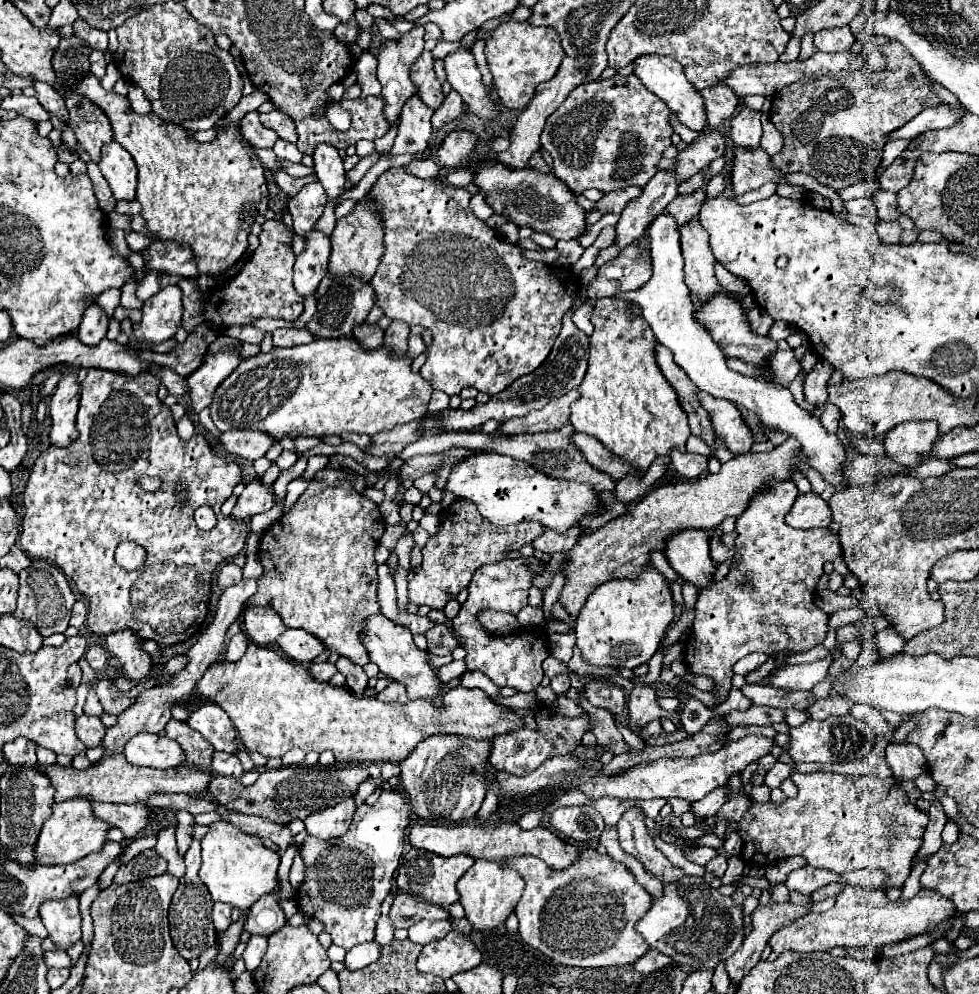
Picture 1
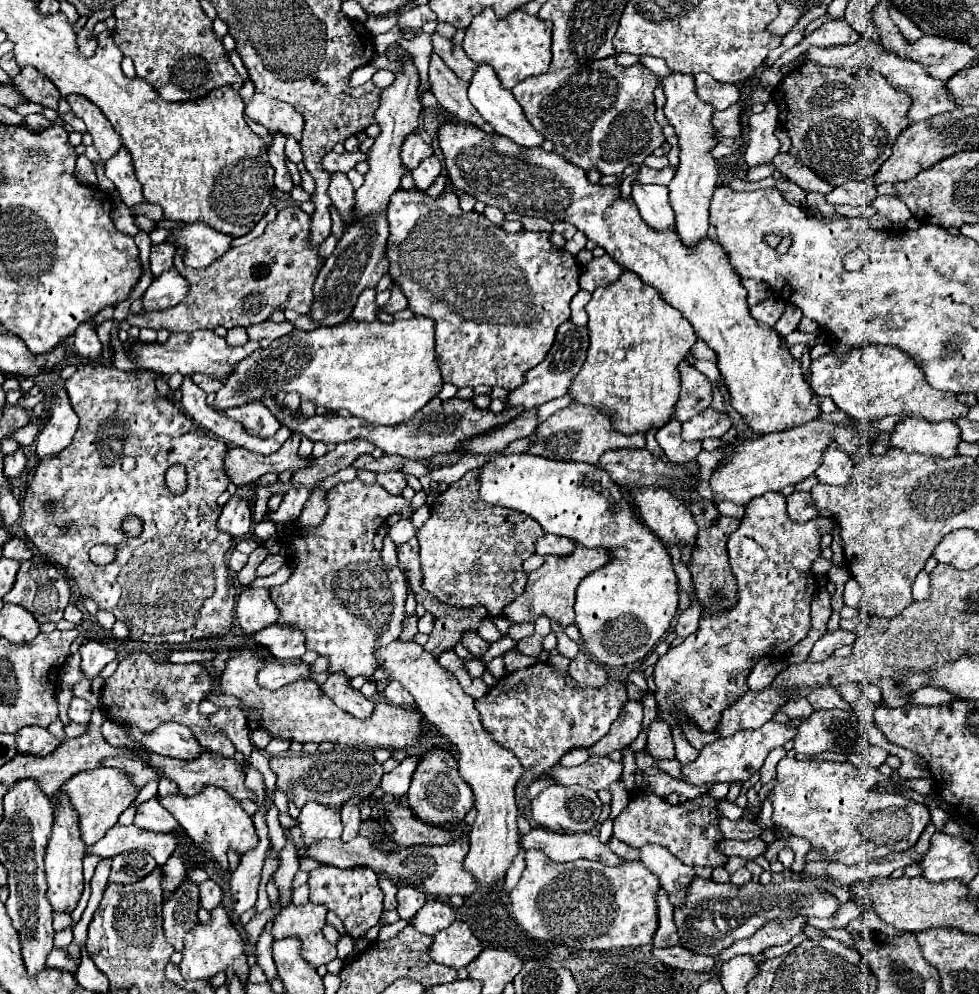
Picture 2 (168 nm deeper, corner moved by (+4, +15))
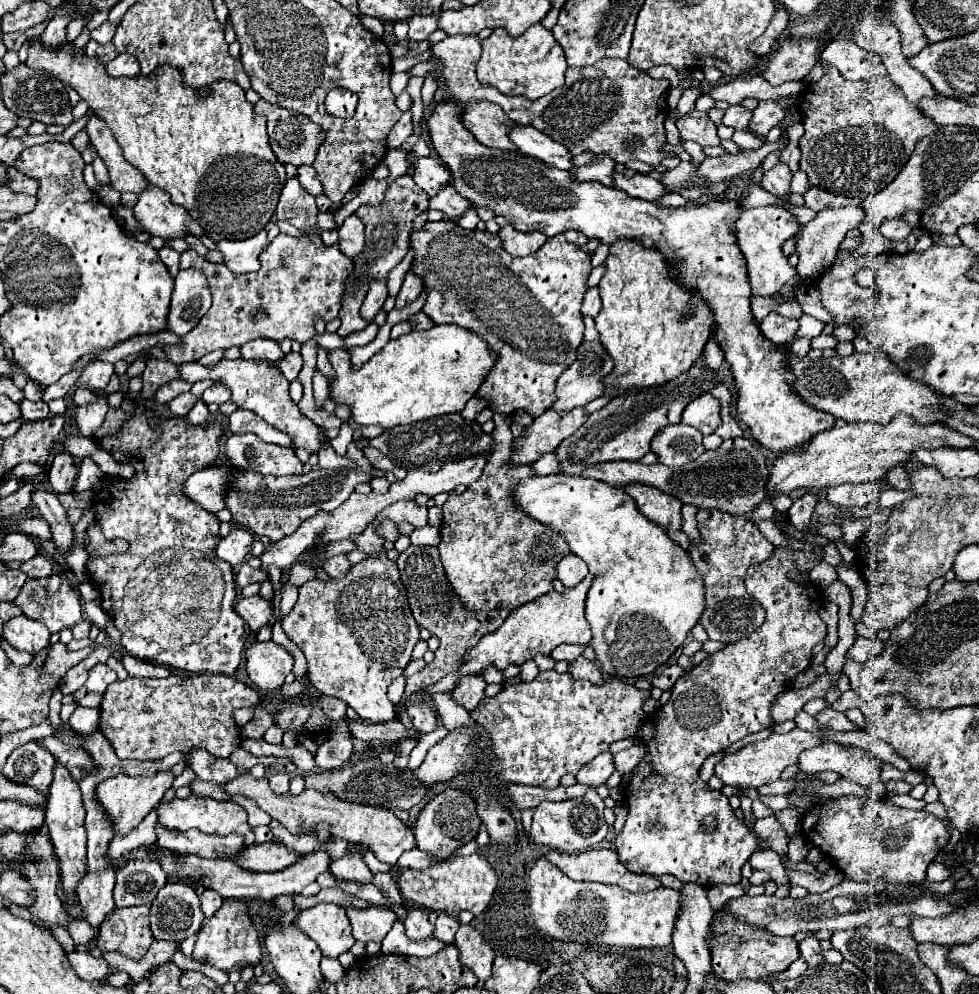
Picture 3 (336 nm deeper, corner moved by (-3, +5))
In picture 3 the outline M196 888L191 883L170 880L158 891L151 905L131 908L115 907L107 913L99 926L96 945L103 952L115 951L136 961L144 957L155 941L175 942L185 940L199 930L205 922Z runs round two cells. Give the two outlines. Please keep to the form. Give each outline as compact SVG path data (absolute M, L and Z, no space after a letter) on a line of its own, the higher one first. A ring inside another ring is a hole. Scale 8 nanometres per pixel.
M172 879L158 891L149 911L150 931L155 941L178 943L201 930L205 922L205 914L202 912L196 892L193 884Z
M150 905L115 907L99 926L96 945L103 952L115 951L136 961L144 957L152 942Z

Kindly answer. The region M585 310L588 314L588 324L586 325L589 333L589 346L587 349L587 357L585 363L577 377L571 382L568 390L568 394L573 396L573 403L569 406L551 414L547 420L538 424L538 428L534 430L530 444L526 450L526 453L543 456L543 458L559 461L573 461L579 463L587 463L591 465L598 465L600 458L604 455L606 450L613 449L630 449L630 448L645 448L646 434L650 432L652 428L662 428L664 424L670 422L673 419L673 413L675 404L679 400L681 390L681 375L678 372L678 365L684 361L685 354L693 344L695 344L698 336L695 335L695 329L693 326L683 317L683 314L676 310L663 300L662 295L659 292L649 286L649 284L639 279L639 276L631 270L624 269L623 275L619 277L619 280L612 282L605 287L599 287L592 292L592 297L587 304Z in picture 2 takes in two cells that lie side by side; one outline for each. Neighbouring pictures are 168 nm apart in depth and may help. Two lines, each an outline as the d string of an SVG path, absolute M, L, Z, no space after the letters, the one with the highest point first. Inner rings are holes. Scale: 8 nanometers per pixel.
M627 269L619 280L594 290L585 310L588 314L589 346L585 363L568 390L573 403L596 407L609 418L613 429L627 436L648 434L652 428L662 428L673 419L681 390L678 365L698 339L695 329L679 310L663 300L655 288Z
M571 403L538 424L526 453L543 456L543 458L551 460L598 465L606 450L645 448L645 436L646 434L634 434L632 436L622 434L617 429L613 429L609 418L603 412L598 411L596 407Z

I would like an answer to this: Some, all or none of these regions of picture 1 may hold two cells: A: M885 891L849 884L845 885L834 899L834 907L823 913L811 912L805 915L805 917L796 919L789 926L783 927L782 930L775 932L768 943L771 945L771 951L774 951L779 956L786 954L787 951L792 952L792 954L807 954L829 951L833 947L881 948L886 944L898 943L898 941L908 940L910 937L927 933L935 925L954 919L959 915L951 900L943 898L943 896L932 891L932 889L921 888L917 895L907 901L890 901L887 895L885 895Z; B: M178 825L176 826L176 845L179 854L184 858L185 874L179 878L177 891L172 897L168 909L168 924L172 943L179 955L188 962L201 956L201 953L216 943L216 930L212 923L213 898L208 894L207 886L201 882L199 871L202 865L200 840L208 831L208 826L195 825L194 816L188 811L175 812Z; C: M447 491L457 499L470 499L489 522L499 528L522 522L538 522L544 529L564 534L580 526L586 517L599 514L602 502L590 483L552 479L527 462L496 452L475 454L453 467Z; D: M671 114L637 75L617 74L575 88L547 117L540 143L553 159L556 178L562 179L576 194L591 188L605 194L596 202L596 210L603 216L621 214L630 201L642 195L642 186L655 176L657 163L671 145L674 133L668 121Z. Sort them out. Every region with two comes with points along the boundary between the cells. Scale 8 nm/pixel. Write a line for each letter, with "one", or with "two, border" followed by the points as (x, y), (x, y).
A: one
B: two, border (195, 825), (191, 831), (191, 841), (184, 856)
C: one
D: two, border (641, 186), (625, 185), (603, 193)

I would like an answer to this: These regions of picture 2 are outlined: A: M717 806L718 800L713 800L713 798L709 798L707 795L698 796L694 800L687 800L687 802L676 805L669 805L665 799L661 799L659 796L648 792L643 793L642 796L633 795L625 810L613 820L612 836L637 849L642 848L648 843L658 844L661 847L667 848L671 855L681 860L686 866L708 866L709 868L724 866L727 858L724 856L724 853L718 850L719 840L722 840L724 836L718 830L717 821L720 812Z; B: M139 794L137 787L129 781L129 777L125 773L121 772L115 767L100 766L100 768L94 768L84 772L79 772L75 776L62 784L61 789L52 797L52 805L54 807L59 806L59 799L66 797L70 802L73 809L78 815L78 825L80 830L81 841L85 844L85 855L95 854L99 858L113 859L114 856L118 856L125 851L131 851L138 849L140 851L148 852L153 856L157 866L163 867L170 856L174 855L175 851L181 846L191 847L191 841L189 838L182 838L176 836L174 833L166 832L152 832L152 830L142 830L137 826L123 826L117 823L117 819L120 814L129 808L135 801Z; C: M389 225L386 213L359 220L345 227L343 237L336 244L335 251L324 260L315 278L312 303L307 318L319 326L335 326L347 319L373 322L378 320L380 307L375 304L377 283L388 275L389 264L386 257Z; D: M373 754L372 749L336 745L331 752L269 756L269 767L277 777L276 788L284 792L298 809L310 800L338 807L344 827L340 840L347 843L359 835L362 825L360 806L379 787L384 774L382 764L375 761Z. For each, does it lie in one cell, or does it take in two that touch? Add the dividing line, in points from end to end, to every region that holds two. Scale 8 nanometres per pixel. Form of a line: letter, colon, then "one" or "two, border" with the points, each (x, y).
A: one
B: two, border (117, 824), (112, 825), (96, 841), (86, 847)
C: two, border (374, 289), (372, 287), (367, 288), (358, 296), (352, 307), (351, 318)
D: two, border (364, 798), (361, 795), (352, 795), (339, 807)

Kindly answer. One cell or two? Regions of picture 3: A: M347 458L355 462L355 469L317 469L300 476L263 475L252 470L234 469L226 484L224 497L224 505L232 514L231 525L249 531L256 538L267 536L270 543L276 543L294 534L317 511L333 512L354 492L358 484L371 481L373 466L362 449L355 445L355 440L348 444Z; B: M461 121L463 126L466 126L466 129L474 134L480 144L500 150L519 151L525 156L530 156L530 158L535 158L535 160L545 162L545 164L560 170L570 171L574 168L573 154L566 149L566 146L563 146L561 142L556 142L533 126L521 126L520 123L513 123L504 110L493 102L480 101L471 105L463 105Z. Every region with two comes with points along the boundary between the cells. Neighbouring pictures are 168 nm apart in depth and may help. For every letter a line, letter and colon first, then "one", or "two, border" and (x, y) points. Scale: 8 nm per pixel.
A: one
B: two, border (515, 126), (508, 131), (508, 136), (519, 150)

